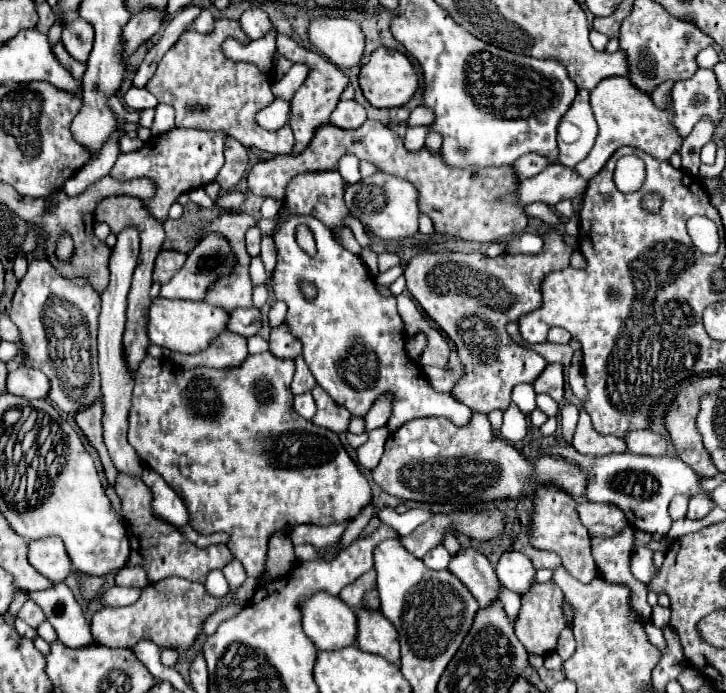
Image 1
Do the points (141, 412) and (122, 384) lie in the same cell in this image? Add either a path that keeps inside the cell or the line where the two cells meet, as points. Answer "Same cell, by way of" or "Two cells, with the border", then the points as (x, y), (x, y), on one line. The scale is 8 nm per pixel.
Two cells, with the border (135, 373), (135, 386), (133, 389), (132, 407), (129, 413), (127, 439), (134, 447), (134, 450), (136, 450), (137, 455), (142, 459), (143, 465)

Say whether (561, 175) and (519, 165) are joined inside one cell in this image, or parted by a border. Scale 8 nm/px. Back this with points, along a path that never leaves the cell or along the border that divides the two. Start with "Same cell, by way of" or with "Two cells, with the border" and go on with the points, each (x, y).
Two cells, with the border (521, 181), (526, 180), (526, 178), (531, 178), (532, 176), (540, 175), (540, 172), (543, 172), (551, 163)

